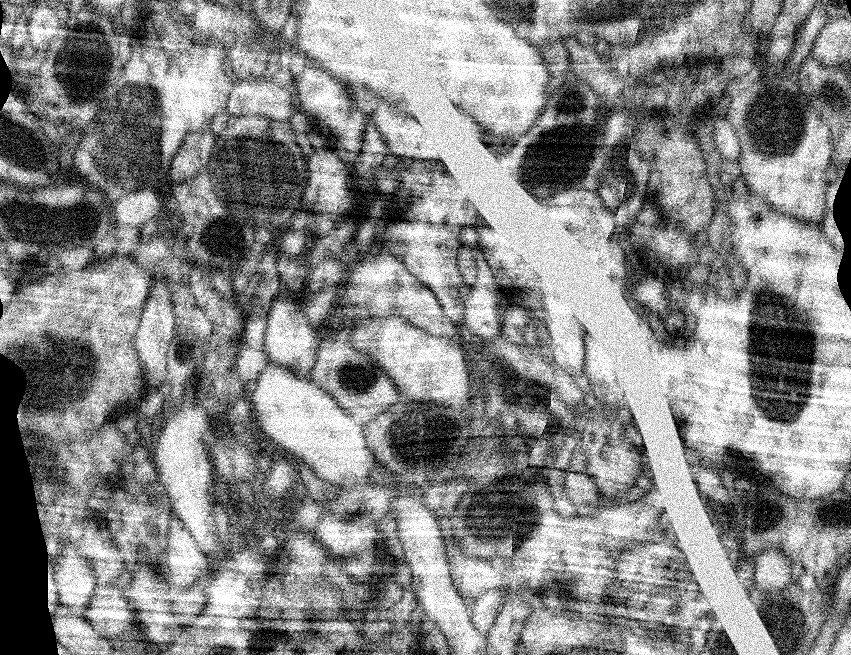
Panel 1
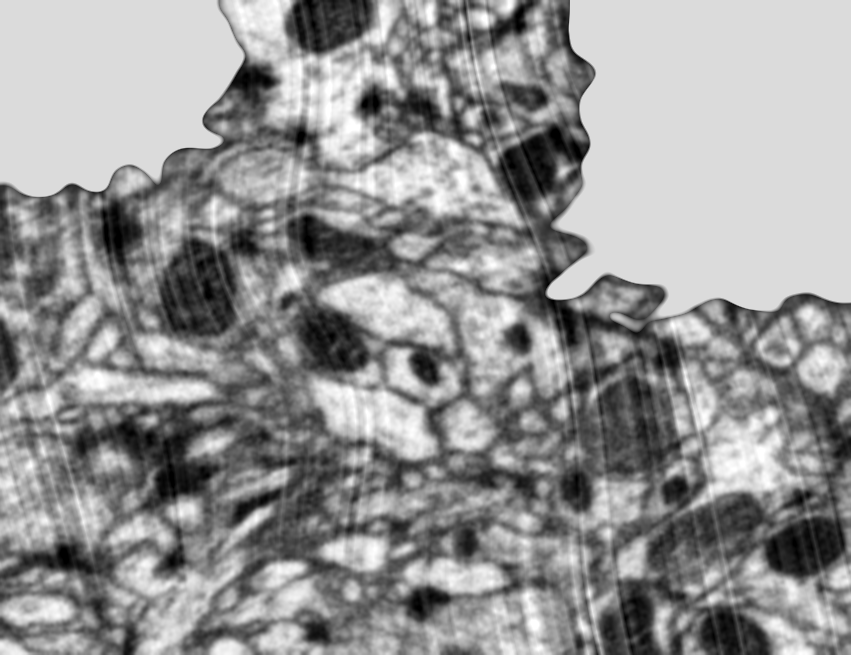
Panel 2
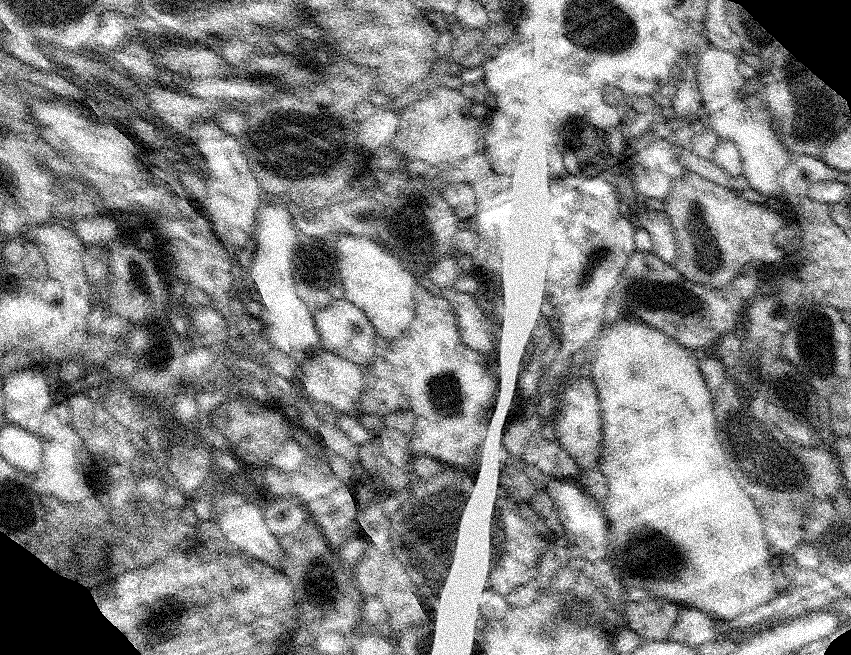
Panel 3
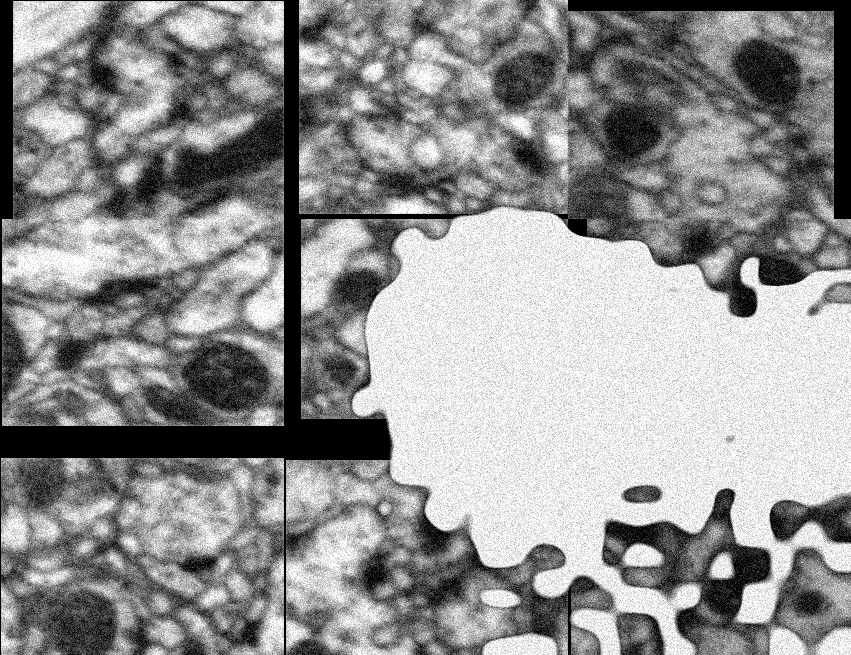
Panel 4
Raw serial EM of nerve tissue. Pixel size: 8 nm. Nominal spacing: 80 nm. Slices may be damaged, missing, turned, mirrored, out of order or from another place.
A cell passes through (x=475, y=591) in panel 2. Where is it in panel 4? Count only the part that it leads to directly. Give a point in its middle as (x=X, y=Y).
(x=429, y=79)

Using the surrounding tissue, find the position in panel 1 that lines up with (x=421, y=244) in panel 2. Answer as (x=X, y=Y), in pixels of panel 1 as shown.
(x=472, y=305)

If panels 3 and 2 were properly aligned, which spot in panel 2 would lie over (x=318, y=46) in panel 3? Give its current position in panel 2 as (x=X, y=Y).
(x=115, y=216)

